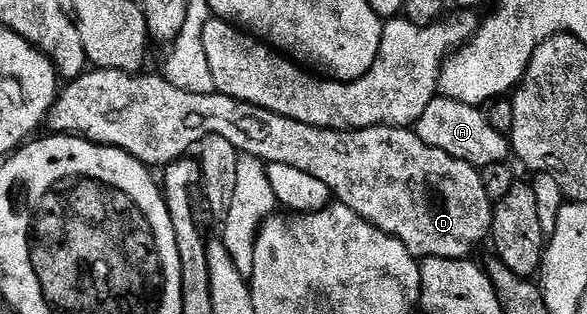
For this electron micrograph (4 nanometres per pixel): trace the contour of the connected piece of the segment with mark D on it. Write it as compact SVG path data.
M94 69L74 77L68 82L69 85L58 92L53 106L45 116L45 125L48 132L53 135L64 135L66 137L81 137L85 141L93 141L97 145L106 145L122 149L131 154L135 159L139 159L146 167L164 167L179 158L192 154L200 146L201 142L211 135L219 135L227 139L238 153L254 157L264 162L266 166L271 164L287 164L295 167L296 170L305 171L308 175L313 175L330 189L332 196L340 204L347 206L355 215L359 215L367 223L371 223L377 229L382 229L387 235L399 239L407 247L407 251L412 257L424 259L427 257L438 257L439 259L455 259L463 261L474 256L477 245L486 244L487 238L493 231L493 211L495 208L494 198L489 198L489 189L485 186L485 181L481 178L482 170L476 165L467 163L463 159L455 159L447 155L447 151L439 151L439 147L431 147L419 139L412 128L397 128L395 126L375 126L363 127L362 129L324 129L323 127L311 127L307 123L299 123L295 119L287 119L283 115L275 115L275 111L267 111L263 107L255 107L251 103L243 103L239 99L231 99L227 95L219 92L204 93L203 95L191 95L187 91L179 91L170 81L165 80L164 76L145 77L141 73L124 73L114 69Z

